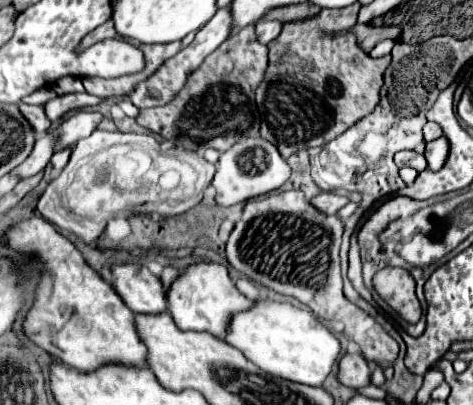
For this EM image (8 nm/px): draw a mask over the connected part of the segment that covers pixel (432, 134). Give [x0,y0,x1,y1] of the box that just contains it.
[423,121,443,141]

